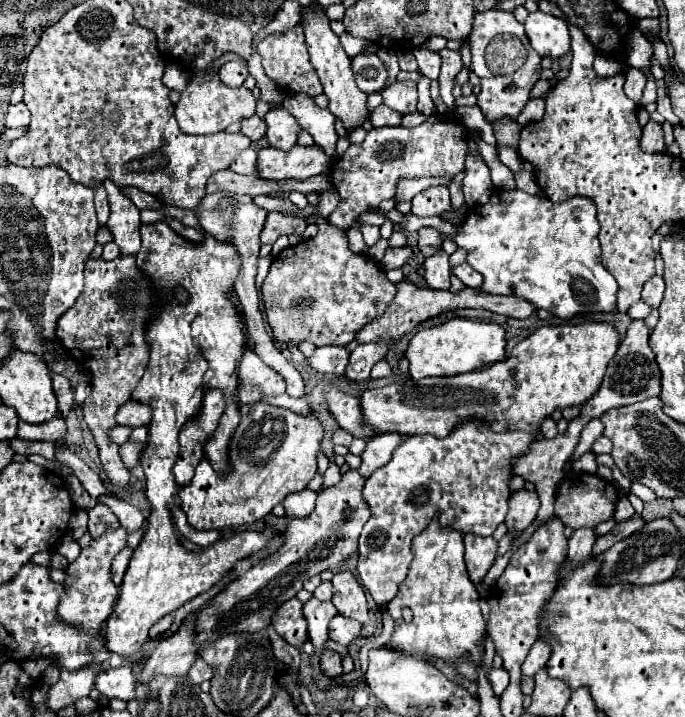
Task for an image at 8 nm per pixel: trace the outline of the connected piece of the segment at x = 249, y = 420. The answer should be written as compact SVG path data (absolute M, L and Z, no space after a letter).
M255 403L255 405L241 405L241 423L233 433L231 447L229 447L229 457L231 457L231 469L227 475L219 475L213 471L209 461L201 461L195 469L195 477L187 487L181 489L181 509L187 515L187 521L195 529L223 529L243 525L243 523L253 523L271 509L281 503L289 493L303 491L307 483L313 479L317 471L317 453L321 449L321 439L323 439L323 425L317 417L315 411L309 415L299 415L291 409L285 407L275 407L269 403Z

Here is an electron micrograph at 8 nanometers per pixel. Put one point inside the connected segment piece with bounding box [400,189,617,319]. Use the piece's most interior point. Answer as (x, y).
(525, 245)

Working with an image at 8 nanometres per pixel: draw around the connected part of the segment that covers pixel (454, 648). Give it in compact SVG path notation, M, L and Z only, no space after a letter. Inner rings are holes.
M431 521L431 525L413 539L413 553L415 559L411 561L407 579L399 585L399 593L395 599L389 601L387 611L395 621L395 631L391 635L389 647L395 653L403 653L403 655L415 655L425 659L427 663L435 663L435 661L445 661L457 667L457 673L475 683L477 681L477 667L481 665L483 659L483 645L487 639L485 633L485 619L481 615L479 609L479 595L475 585L471 583L467 569L465 569L465 561L463 561L463 535L457 533L455 529L449 527L439 527L437 521ZM409 607L413 611L413 621L405 623L401 619L401 609Z

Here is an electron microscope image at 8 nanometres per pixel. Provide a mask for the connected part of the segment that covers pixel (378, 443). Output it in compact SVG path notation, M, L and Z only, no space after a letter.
M379 433L379 435L373 435L371 439L367 439L367 447L365 451L361 453L361 467L359 467L359 473L367 479L371 477L371 473L383 465L387 465L387 461L391 459L393 451L401 445L403 441L403 435L399 433Z

